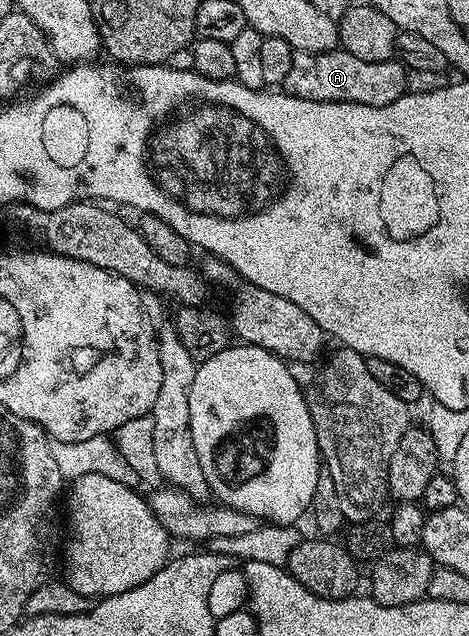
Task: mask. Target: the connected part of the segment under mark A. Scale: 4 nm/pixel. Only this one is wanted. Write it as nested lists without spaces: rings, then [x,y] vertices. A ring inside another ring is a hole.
[[[344,49],[324,51],[316,55],[299,51],[289,61],[283,80],[284,94],[294,95],[307,101],[331,101],[332,103],[362,103],[363,105],[387,105],[400,95],[406,94],[407,71],[400,62],[372,63],[351,57]]]

